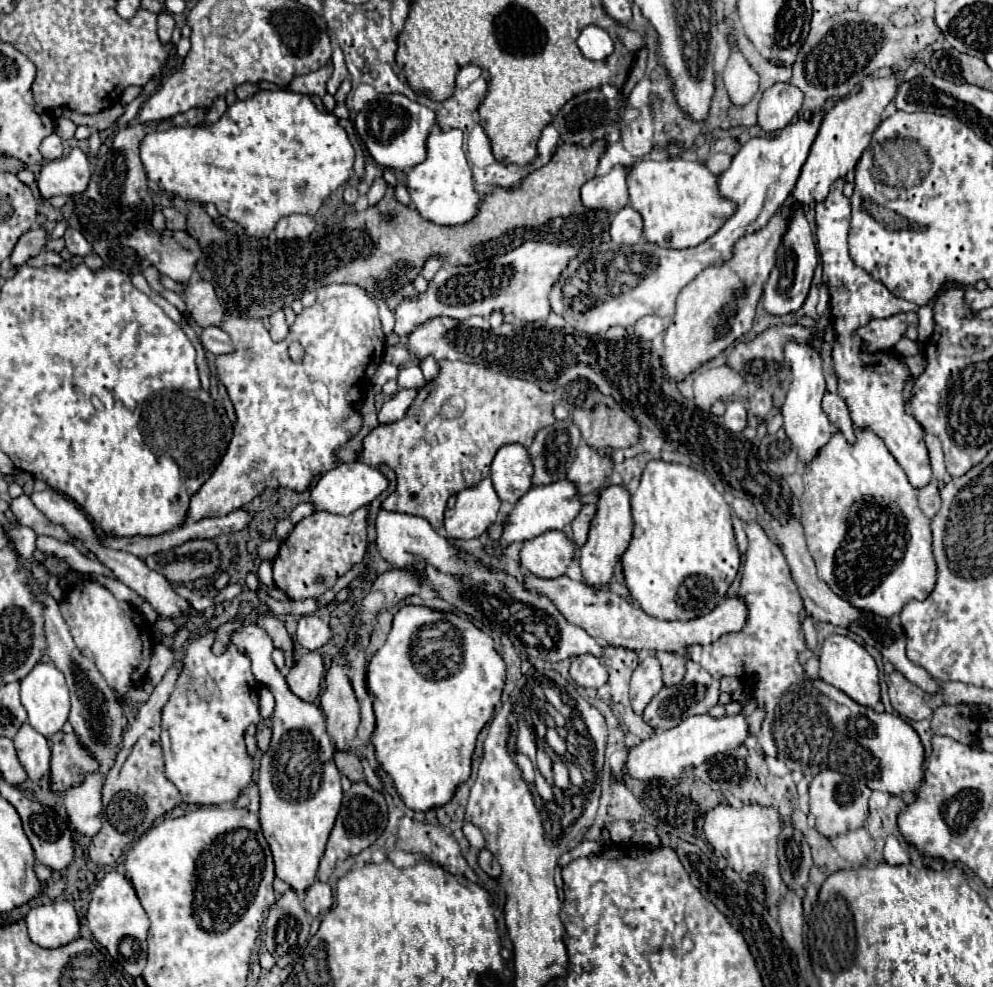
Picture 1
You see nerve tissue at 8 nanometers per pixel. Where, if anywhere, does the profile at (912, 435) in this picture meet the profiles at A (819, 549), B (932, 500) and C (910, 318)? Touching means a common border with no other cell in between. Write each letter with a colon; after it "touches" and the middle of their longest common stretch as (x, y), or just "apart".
A: touches (889, 453)
B: touches (925, 485)
C: touches (874, 319)

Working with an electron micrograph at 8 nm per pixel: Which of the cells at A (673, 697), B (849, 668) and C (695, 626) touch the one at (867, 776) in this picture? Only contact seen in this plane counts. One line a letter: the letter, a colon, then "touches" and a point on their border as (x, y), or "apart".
A: touches (703, 668)
B: touches (845, 693)
C: touches (725, 633)

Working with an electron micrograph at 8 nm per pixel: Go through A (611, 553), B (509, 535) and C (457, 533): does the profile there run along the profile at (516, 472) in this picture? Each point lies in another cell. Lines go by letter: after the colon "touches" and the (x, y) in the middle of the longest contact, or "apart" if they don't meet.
A: apart
B: touches (523, 494)
C: touches (493, 488)

